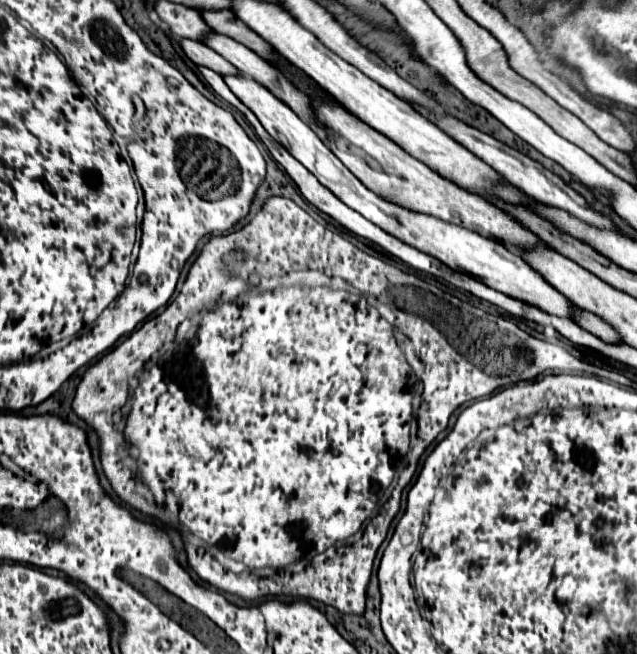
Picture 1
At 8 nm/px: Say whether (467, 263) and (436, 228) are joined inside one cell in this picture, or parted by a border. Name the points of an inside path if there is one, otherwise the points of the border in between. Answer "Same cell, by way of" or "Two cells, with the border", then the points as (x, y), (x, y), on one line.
Same cell, by way of (448, 244)

